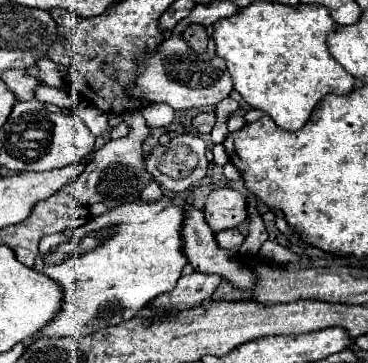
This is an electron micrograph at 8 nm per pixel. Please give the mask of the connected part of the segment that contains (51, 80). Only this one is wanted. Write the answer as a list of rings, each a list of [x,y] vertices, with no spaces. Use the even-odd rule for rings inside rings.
[[[48,57],[40,59],[36,63],[38,67],[38,79],[42,83],[48,83],[52,87],[64,87],[66,85],[66,75],[68,75],[68,67],[64,65],[56,65],[54,61],[50,61]]]

